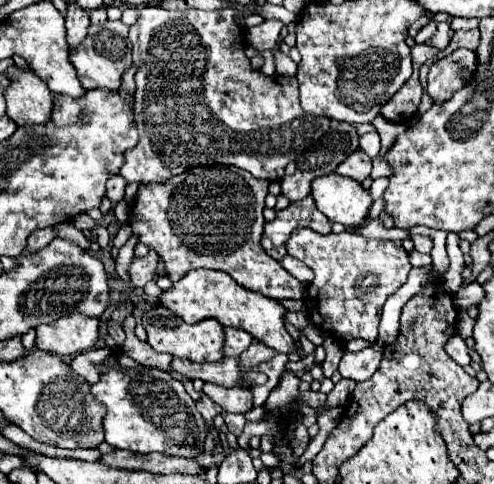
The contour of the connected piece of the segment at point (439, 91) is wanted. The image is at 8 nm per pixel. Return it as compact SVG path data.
M458 48L446 58L434 62L428 72L428 96L432 98L434 104L442 104L450 100L458 88L464 88L470 84L478 68L478 56L474 50Z

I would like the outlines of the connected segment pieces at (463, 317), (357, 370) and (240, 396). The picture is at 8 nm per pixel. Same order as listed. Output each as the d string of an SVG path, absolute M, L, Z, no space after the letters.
M460 312L460 314L458 314L456 334L458 334L458 336L462 336L464 340L466 340L466 338L472 338L472 328L474 328L474 320L472 320L466 312Z
M372 344L356 354L346 352L344 358L340 360L340 374L342 378L352 378L352 380L366 380L372 376L372 372L378 370L378 364L382 360L382 346Z
M204 384L204 394L208 394L216 404L226 412L244 414L252 410L252 392L250 388L222 388L218 384Z

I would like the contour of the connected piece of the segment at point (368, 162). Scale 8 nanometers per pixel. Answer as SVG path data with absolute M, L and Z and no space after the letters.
M354 150L352 156L346 156L346 160L336 168L336 174L362 182L364 178L370 176L370 170L372 170L372 158L364 150Z

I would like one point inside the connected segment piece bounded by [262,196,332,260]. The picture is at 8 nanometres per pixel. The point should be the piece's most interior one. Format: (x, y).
(304, 212)

